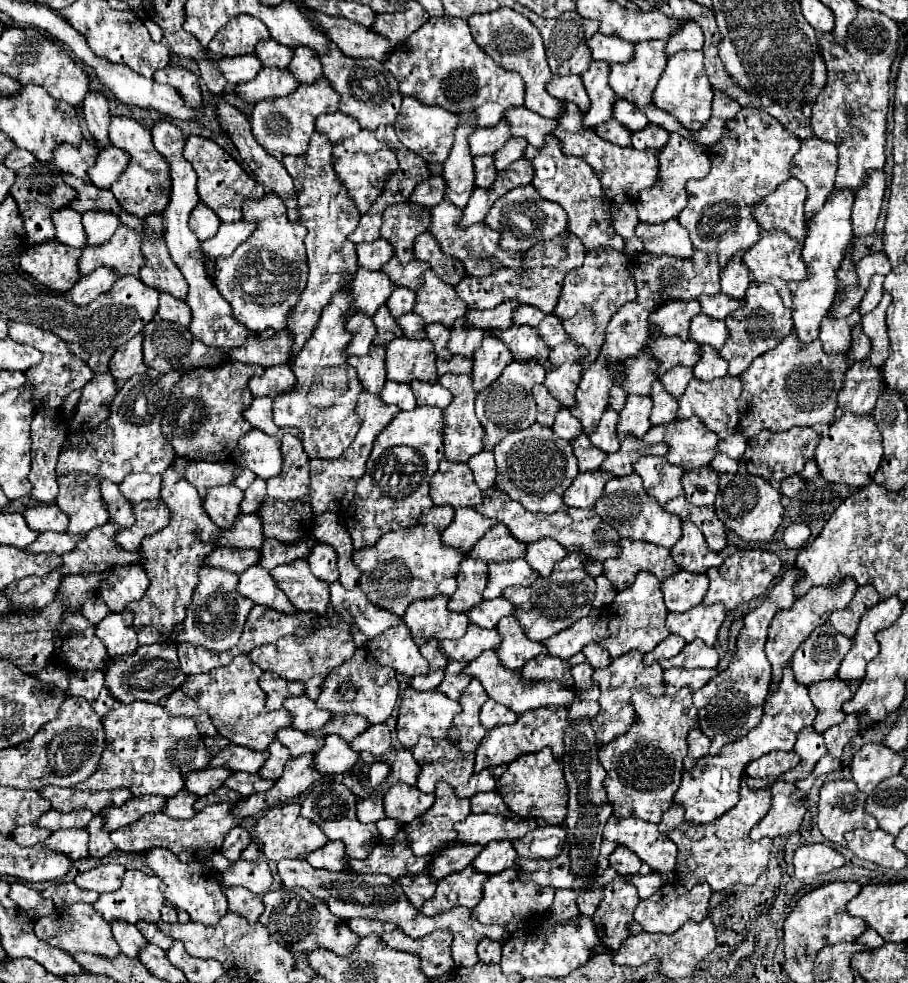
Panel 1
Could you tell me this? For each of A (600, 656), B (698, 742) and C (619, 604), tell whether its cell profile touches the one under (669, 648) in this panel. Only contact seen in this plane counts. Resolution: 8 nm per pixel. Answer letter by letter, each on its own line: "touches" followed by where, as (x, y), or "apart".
A: apart
B: apart
C: touches (658, 643)

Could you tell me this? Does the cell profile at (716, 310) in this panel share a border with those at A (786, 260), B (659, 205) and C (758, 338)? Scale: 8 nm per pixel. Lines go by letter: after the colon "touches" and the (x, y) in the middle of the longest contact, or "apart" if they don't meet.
A: apart
B: apart
C: touches (737, 309)

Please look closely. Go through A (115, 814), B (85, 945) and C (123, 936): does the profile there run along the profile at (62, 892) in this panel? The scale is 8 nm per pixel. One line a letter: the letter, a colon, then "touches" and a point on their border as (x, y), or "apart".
A: apart
B: touches (75, 902)
C: apart

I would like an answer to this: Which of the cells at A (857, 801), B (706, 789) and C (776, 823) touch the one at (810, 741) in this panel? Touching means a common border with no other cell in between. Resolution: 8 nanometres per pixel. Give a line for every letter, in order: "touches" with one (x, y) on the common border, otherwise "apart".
A: apart
B: touches (798, 733)
C: touches (787, 781)

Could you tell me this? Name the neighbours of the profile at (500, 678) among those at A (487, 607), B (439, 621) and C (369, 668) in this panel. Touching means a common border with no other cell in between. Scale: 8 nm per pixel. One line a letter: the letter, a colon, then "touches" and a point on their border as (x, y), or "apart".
A: apart
B: apart
C: apart

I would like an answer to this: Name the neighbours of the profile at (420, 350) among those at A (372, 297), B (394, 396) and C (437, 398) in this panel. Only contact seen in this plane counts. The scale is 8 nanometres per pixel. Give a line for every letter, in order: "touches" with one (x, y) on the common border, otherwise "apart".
A: apart
B: touches (400, 381)
C: touches (424, 380)

